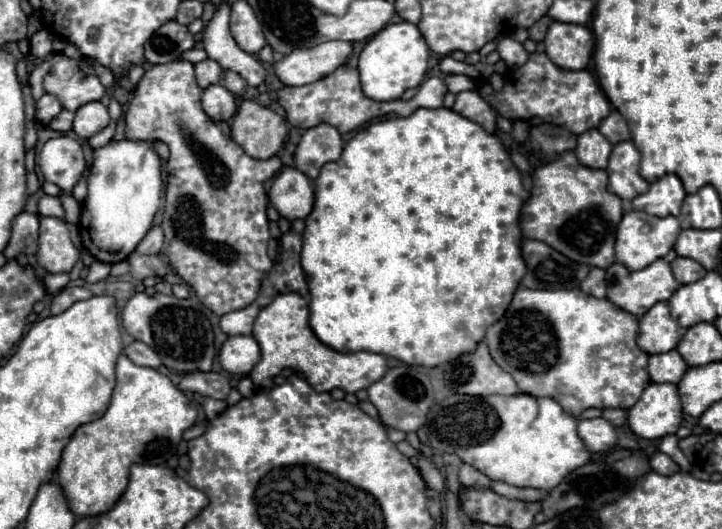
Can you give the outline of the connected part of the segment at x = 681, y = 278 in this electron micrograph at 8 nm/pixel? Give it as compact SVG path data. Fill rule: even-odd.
M676 257L670 265L672 265L672 273L674 273L676 281L682 283L682 285L694 283L694 281L698 281L698 279L702 279L706 275L706 269L698 261L694 261L694 259Z

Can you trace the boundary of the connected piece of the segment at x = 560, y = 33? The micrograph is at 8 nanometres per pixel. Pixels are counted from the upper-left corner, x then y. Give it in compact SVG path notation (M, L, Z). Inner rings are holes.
M554 21L544 39L546 55L562 69L578 71L586 69L592 49L594 37L584 25L570 25Z

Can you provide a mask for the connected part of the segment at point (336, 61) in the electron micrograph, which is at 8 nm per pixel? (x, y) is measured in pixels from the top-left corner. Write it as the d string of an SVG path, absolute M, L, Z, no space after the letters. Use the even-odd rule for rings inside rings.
M326 41L314 47L294 49L294 53L274 63L274 71L284 85L300 87L330 75L336 67L348 61L350 53L352 53L352 43Z

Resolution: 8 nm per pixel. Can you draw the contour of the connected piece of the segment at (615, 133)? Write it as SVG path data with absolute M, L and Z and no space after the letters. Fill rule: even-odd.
M612 111L610 117L606 117L606 121L602 121L602 125L598 127L598 131L600 131L612 145L630 139L630 131L628 131L626 119L624 119L618 111Z

